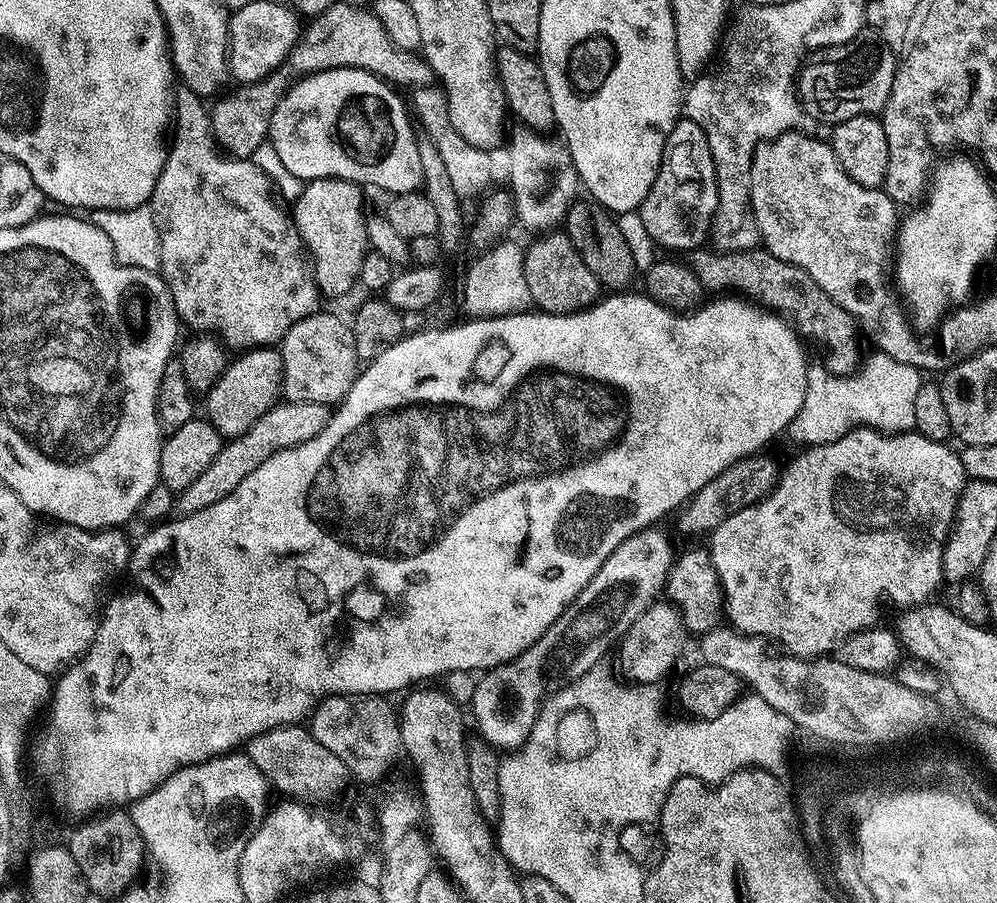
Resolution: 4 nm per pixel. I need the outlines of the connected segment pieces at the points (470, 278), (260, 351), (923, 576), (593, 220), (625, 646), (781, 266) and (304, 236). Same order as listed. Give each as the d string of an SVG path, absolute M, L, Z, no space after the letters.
M508 239L495 243L489 252L469 266L468 273L464 276L464 285L460 288L460 304L464 307L465 317L489 320L495 316L513 316L527 312L533 307L530 286L526 283L524 248Z
M261 346L241 351L240 356L231 361L224 373L214 382L214 386L207 389L208 401L202 404L206 411L206 419L219 430L221 436L231 438L240 436L266 410L270 410L281 399L284 383L282 382L282 358L279 351L272 346Z
M856 428L848 432L838 442L813 444L805 447L801 456L796 456L788 464L788 469L779 473L775 487L756 504L748 505L727 518L710 535L710 551L714 570L720 579L720 589L724 591L723 615L736 632L746 636L763 636L769 641L777 640L789 656L799 658L824 658L835 653L849 636L855 632L865 632L881 623L880 607L893 604L900 610L912 610L927 604L939 590L944 580L944 543L952 531L956 518L956 506L964 492L966 473L964 461L959 451L952 449L951 443L931 440L921 432L898 432L889 434L877 432L875 428Z
M577 198L568 207L568 213L562 221L563 231L567 232L570 242L578 250L578 254L590 266L590 274L600 279L601 285L608 290L624 290L634 275L630 249L622 238L622 230L617 224L617 217L600 204L588 198Z
M656 601L635 620L619 641L616 650L619 675L636 686L653 686L673 668L682 654L686 638L688 631L677 609L667 601Z
M705 246L691 253L690 263L704 289L712 291L713 288L716 294L723 290L733 290L777 314L787 314L805 341L813 340L824 347L822 360L829 372L848 374L857 365L856 321L829 298L826 290L822 290L822 286L818 286L818 282L806 274L806 270L790 262L782 262L782 258L774 258L774 254L770 254L763 246L733 252L722 252Z
M310 180L304 185L304 193L294 201L290 208L290 219L300 235L300 243L310 257L310 275L315 281L321 297L336 300L344 296L353 287L357 287L362 258L370 250L366 238L366 211L364 212L364 196L361 185L352 184L348 180Z

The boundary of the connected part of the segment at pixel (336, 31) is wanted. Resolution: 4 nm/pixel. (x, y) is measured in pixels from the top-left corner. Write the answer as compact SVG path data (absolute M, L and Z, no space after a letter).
M333 2L321 16L313 16L307 21L286 64L287 66L277 68L258 82L239 85L235 89L237 92L232 92L229 96L221 95L215 101L217 104L211 105L212 132L216 135L216 143L227 155L250 158L254 150L258 150L258 146L268 140L270 118L284 93L294 83L294 75L288 69L289 66L297 68L300 74L325 72L331 68L361 68L400 90L427 88L434 80L432 67L423 55L407 52L390 42L386 26L382 26L379 15L373 9L371 12L370 9L359 8L356 4L340 2Z

